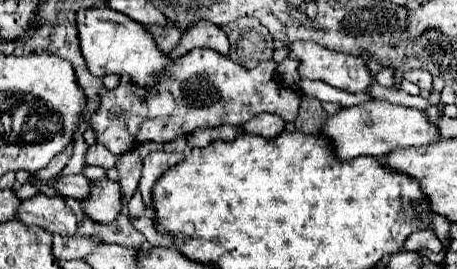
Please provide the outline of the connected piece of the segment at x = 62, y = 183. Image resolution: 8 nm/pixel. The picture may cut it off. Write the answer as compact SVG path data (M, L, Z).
M70 174L70 176L56 176L52 182L52 188L60 194L60 196L70 196L76 200L82 200L84 196L88 196L90 190L90 182L86 176L82 174Z

